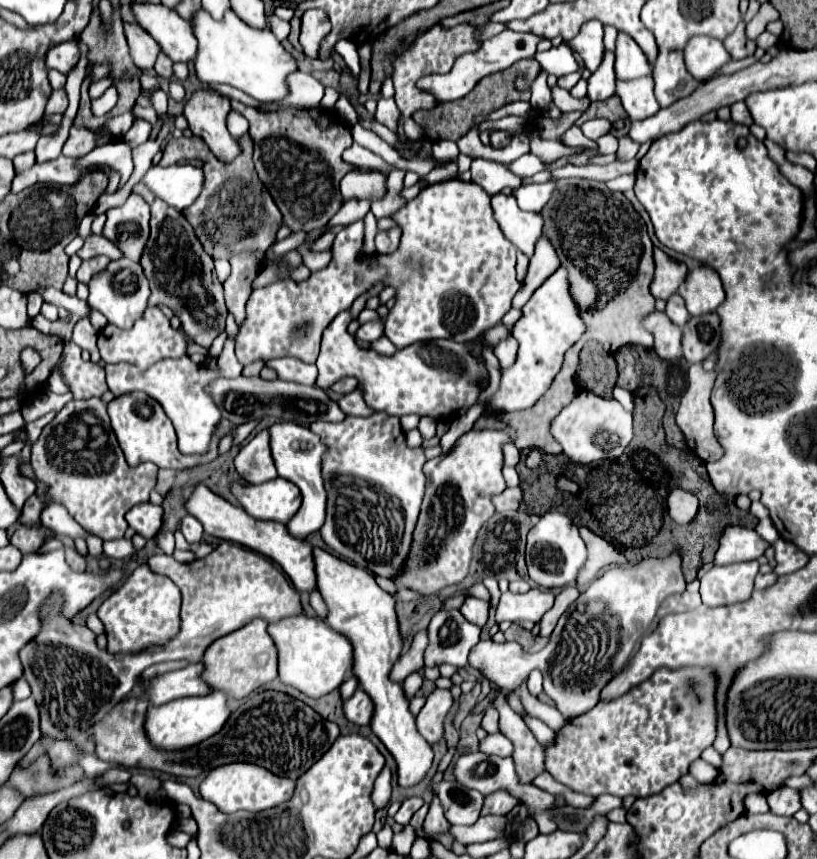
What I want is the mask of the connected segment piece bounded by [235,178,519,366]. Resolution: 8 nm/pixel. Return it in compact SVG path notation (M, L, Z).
M457 178L425 186L413 200L391 217L401 228L401 248L399 254L379 254L372 259L361 258L363 254L363 224L355 222L341 230L331 246L332 260L323 270L311 272L303 282L277 280L263 288L251 292L247 300L247 318L239 328L235 338L235 354L245 366L253 360L273 360L283 356L295 356L303 362L315 362L319 356L319 344L323 330L331 320L347 310L355 298L365 294L371 286L383 284L395 288L395 306L385 318L385 336L397 346L405 348L413 342L449 338L467 342L479 338L485 330L501 322L505 312L511 308L511 298L519 290L519 280L515 276L515 252L517 248L503 236L499 224L493 220L493 210L489 206L487 192L473 184L461 182Z

